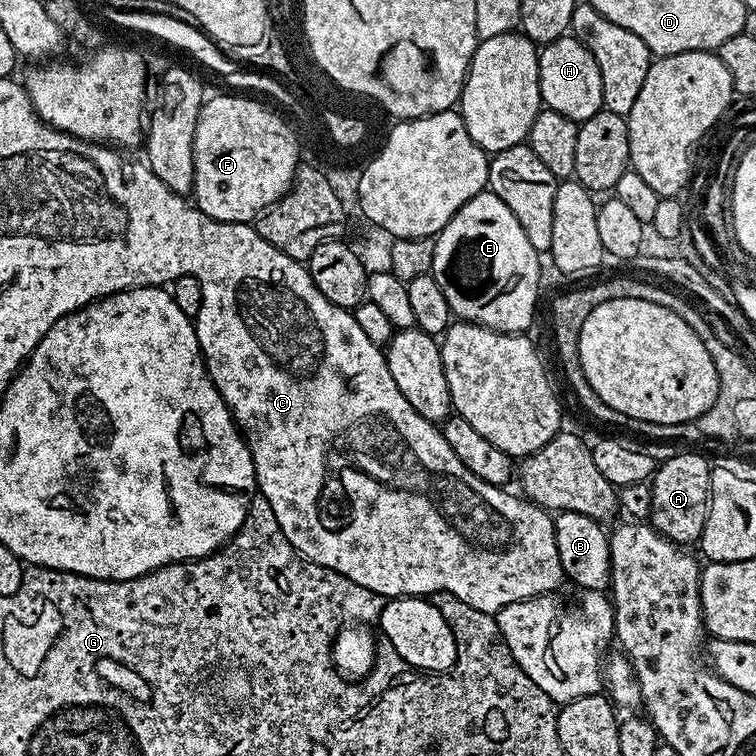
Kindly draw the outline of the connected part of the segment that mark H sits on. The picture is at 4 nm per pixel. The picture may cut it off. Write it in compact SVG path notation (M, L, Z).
M565 34L554 42L543 45L539 54L538 74L543 107L558 110L558 114L566 114L566 118L577 122L594 118L594 114L602 111L602 74L598 70L598 62L594 62L594 54L590 54L582 42L578 42L571 34Z

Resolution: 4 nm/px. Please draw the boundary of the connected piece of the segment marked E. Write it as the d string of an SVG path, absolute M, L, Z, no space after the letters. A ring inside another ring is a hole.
M487 190L480 192L466 206L450 218L450 222L435 237L434 262L432 275L442 286L442 294L446 294L446 302L450 302L450 310L457 321L466 324L480 324L483 328L493 328L496 332L514 332L524 334L529 331L532 319L536 316L536 299L540 296L540 260L541 253L530 246L522 226L518 226L518 218L510 214L510 206L502 202L502 198Z

